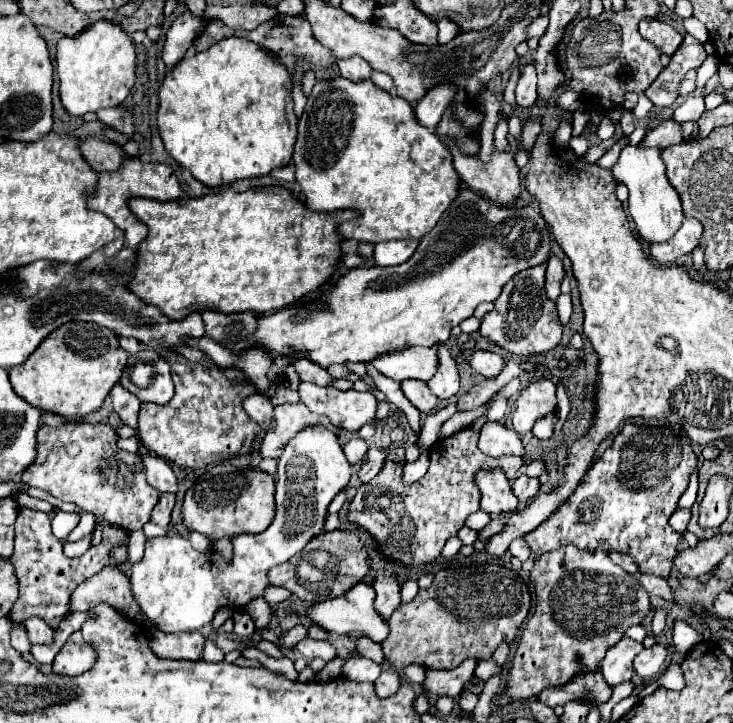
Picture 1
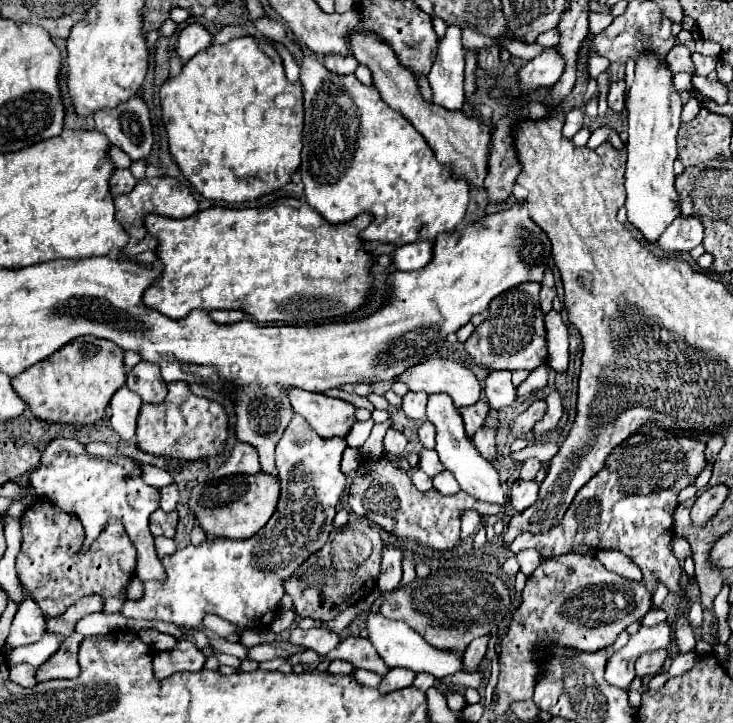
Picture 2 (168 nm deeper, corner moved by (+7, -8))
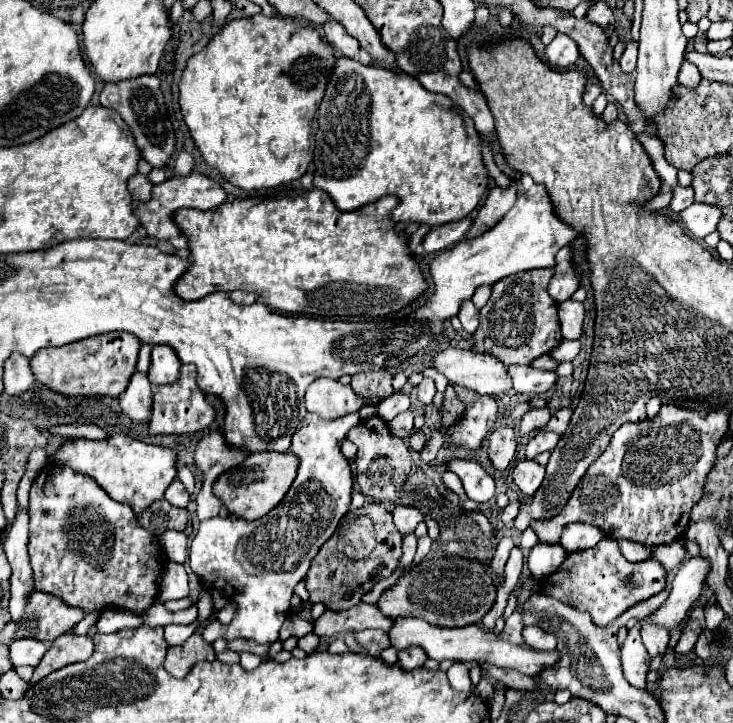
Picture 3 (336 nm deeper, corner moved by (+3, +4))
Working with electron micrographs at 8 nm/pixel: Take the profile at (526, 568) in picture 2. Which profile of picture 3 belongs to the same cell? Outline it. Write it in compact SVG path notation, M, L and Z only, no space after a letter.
M536 544L530 550L528 556L528 570L534 578L544 580L560 568L560 564L566 560L566 550L560 544Z

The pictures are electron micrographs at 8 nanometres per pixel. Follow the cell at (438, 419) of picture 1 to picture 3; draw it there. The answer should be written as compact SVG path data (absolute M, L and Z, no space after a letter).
M448 348L434 358L434 364L450 382L466 386L478 394L500 396L512 390L508 366L492 354Z

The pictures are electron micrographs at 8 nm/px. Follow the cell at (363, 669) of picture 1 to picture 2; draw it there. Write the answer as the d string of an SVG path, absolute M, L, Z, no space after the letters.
M354 670L352 678L354 678L358 684L362 684L362 686L368 686L368 688L376 688L376 686L380 684L380 680L382 680L378 674L374 674L374 672L368 672L368 670Z

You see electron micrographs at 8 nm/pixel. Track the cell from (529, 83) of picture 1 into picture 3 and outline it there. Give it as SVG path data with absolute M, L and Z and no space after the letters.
M558 34L552 40L552 44L546 46L546 62L552 66L566 68L566 66L572 66L578 58L580 58L578 44L566 34Z

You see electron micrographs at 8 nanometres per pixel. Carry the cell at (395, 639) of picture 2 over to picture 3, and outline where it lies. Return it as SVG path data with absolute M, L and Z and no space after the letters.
M530 576L523 580L522 592L518 597L518 604L514 614L508 618L506 626L502 632L490 632L484 630L480 624L470 624L464 628L440 628L440 626L432 626L420 618L394 618L394 628L390 630L390 642L392 646L396 646L398 650L406 650L408 646L420 646L424 648L424 652L428 654L428 658L434 658L438 662L442 660L458 660L458 662L490 662L496 664L500 668L514 668L526 676L532 676L534 680L538 680L540 672L544 668L550 668L552 664L558 664L558 652L538 652L534 648L530 648L524 640L522 640L522 632L524 624L520 620L520 608L530 596L530 586L535 580Z

